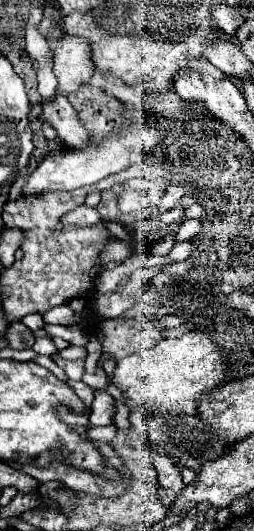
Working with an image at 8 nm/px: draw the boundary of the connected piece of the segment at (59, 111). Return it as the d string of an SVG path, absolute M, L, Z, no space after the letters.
M55 96L53 102L41 102L43 106L43 120L51 122L57 134L63 138L65 146L73 150L83 150L91 144L93 136L85 130L83 122L79 120L75 108L69 104L65 96Z

